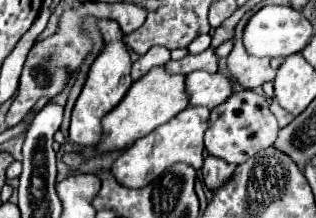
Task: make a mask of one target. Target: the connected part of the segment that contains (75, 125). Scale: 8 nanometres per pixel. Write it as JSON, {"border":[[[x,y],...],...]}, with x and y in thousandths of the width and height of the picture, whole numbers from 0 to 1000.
{"border":[[[320,87],[307,106],[313,106],[313,133],[320,133],[320,151],[332,170],[332,225],[301,271],[301,289],[288,298],[269,399],[263,399],[263,417],[256,417],[244,472],[237,472],[237,500],[231,500],[231,528],[225,528],[225,592],[218,592],[225,656],[256,674],[256,683],[313,665],[320,619],[326,619],[320,546],[383,472],[383,454],[396,445],[396,427],[408,417],[408,399],[421,381],[421,362],[408,344],[415,271],[408,271],[408,234],[396,216],[396,197],[383,188],[389,151],[383,151],[377,115],[364,96],[339,96],[339,87]]]}

